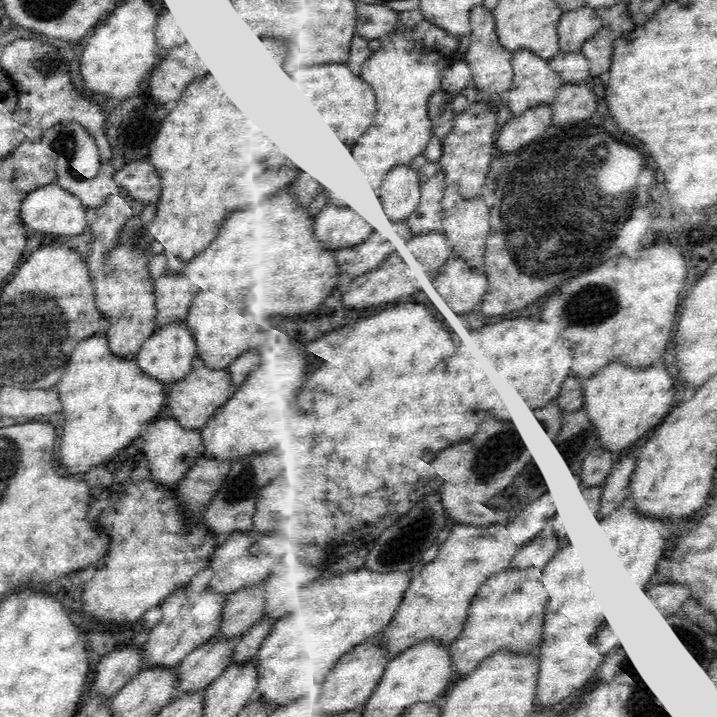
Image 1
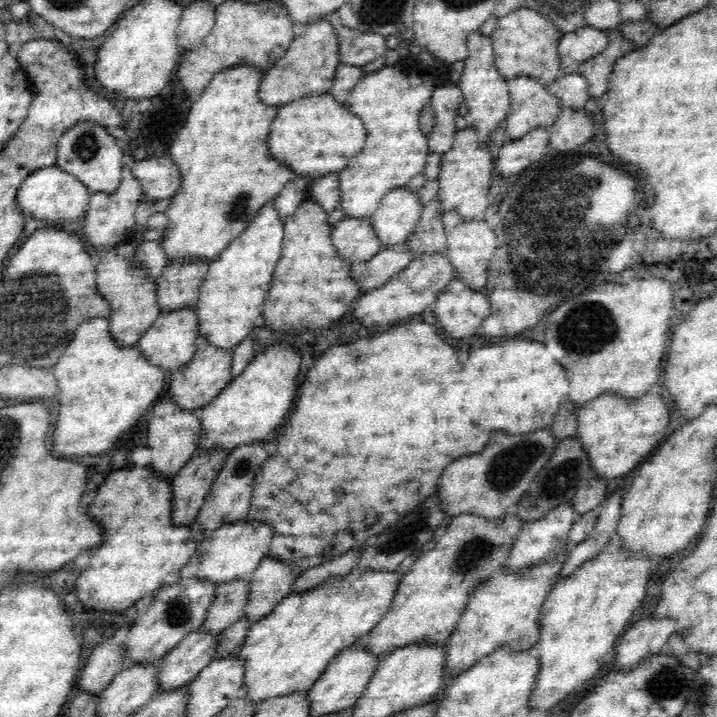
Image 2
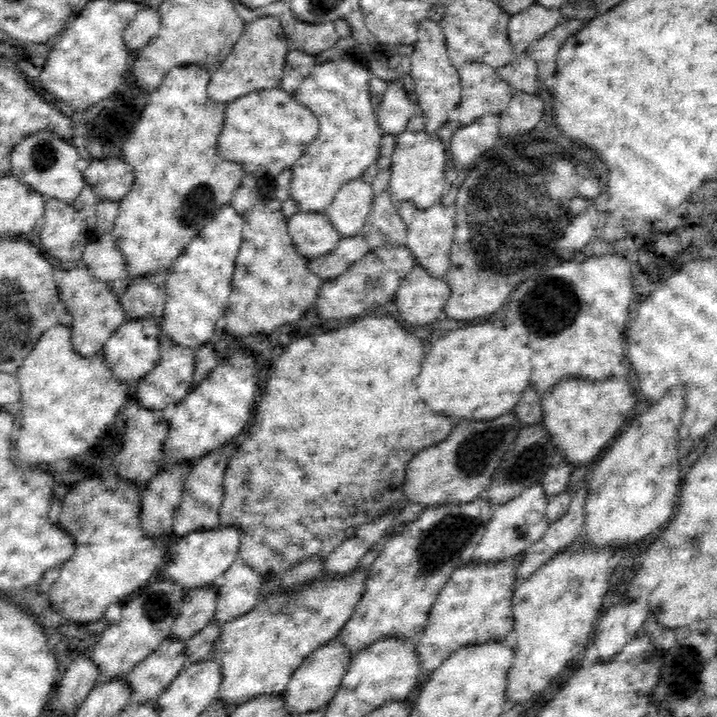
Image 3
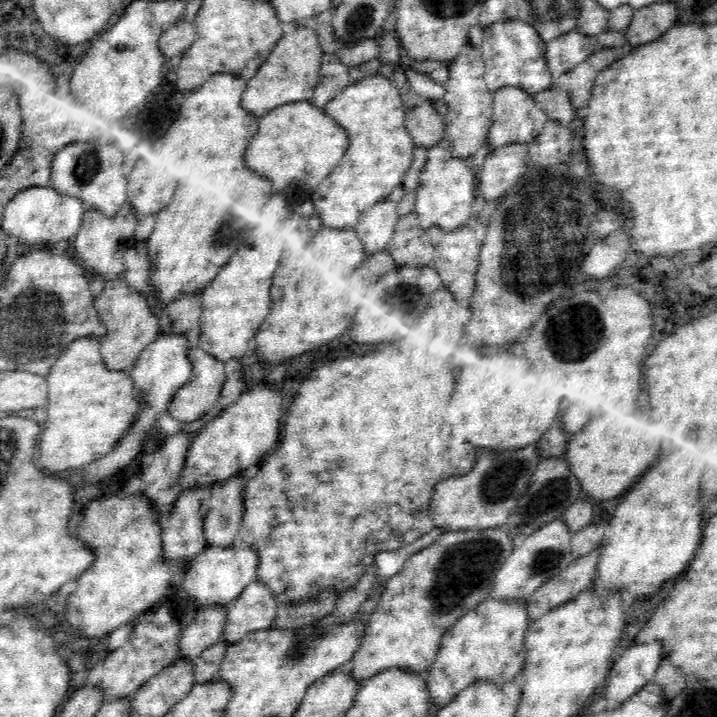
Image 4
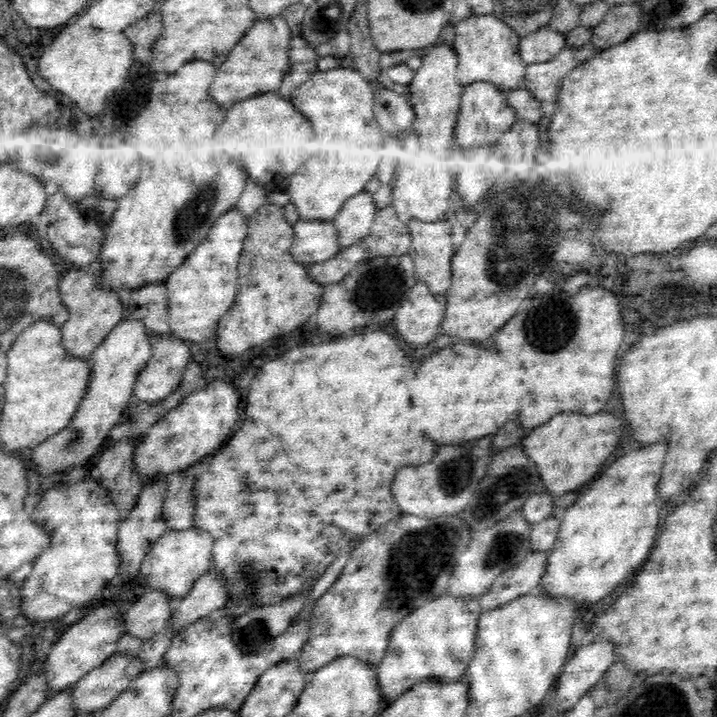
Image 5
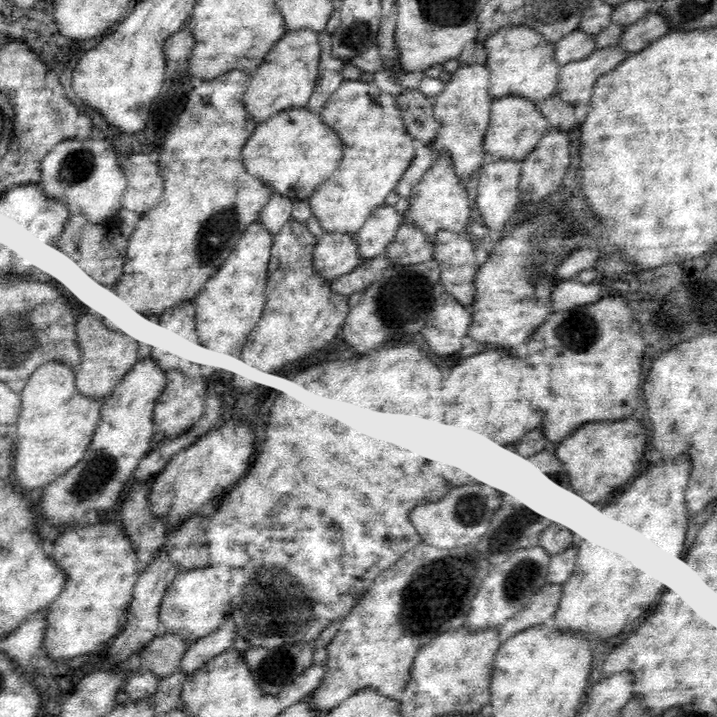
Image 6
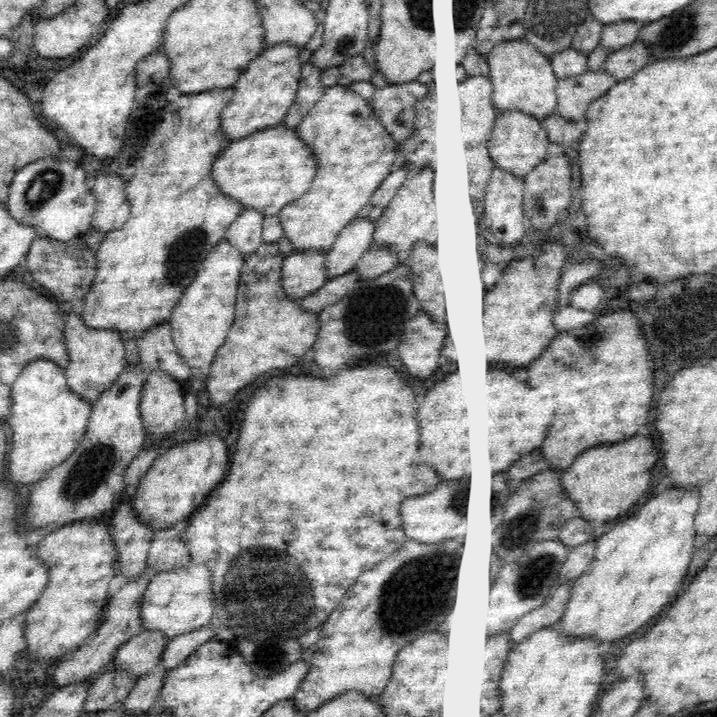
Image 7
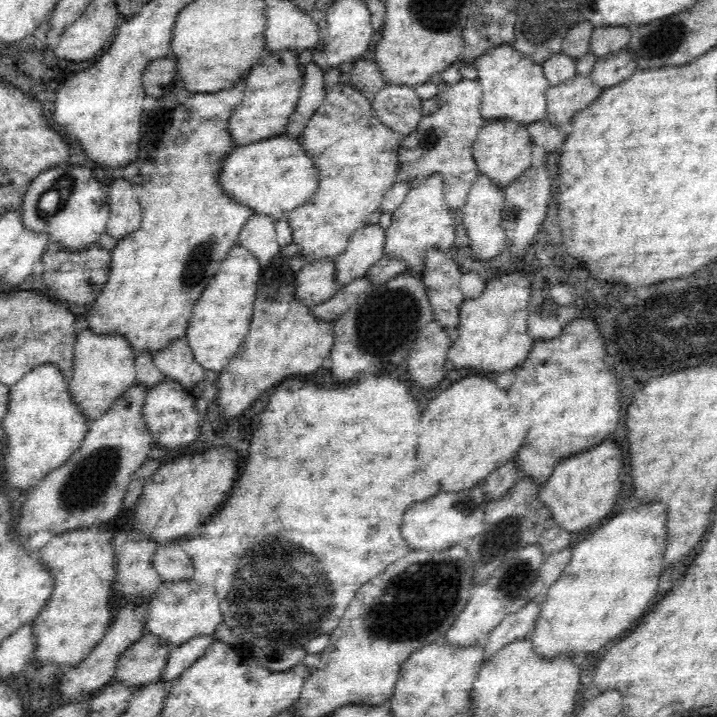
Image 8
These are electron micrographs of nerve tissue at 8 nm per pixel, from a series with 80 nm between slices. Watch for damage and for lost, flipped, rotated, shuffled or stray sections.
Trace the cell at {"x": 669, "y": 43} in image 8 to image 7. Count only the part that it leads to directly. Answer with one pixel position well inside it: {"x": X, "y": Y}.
{"x": 702, "y": 25}

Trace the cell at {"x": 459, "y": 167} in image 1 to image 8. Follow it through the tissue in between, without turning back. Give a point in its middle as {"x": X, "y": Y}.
{"x": 423, "y": 223}

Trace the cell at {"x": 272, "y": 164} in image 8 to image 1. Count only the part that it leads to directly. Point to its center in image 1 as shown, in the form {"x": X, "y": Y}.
{"x": 333, "y": 104}

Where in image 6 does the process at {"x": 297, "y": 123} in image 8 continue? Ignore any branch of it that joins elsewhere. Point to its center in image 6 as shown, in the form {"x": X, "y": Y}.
{"x": 331, "y": 76}

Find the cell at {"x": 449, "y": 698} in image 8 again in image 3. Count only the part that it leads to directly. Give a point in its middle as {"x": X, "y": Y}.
{"x": 475, "y": 606}

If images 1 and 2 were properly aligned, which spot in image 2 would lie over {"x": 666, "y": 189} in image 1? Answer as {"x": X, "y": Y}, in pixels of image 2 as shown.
{"x": 664, "y": 210}

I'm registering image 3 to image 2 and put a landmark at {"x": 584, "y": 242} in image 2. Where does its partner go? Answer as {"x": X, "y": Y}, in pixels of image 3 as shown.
{"x": 547, "y": 217}

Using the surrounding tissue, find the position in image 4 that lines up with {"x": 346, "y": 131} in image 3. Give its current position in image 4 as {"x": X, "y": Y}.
{"x": 382, "y": 143}

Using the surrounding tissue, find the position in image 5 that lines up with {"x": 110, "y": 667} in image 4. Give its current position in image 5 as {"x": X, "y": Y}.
{"x": 71, "y": 642}

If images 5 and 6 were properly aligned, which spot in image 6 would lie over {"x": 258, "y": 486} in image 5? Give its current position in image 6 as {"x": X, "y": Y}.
{"x": 284, "y": 509}

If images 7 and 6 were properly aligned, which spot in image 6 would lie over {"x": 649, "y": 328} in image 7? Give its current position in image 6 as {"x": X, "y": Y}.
{"x": 629, "y": 321}

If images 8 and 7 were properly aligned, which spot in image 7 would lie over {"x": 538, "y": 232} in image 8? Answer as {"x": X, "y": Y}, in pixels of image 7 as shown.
{"x": 555, "y": 232}

